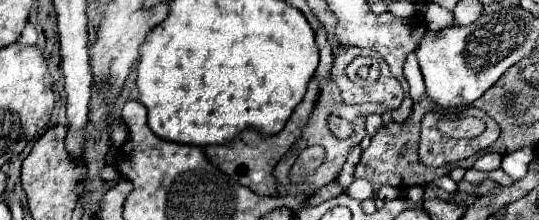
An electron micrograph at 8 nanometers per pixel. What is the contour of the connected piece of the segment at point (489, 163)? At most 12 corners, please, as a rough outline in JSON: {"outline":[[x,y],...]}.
{"outline":[[484,153],[474,163],[474,169],[492,171],[500,167],[502,157]]}

